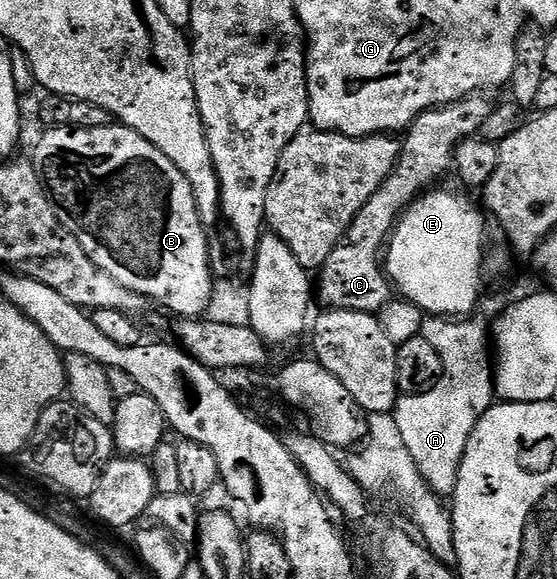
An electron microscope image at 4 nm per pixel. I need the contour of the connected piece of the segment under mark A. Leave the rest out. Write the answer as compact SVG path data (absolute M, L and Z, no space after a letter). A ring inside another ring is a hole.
M431 315L424 317L420 336L427 338L427 342L431 342L431 346L439 350L439 358L443 358L445 373L430 392L419 398L398 399L395 409L406 449L410 451L419 474L429 484L432 492L441 498L452 497L469 436L475 430L479 418L483 418L483 414L495 403L495 356L491 351L491 328L488 323L473 319Z

